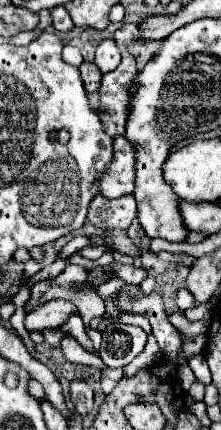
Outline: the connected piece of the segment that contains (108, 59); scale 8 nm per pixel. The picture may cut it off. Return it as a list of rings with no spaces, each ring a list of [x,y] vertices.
[[[106,39],[106,41],[102,41],[102,43],[98,45],[94,63],[96,63],[96,67],[102,71],[102,75],[104,75],[104,73],[114,71],[114,69],[118,67],[120,59],[122,59],[122,55],[120,55],[116,43],[114,43],[112,39]]]

